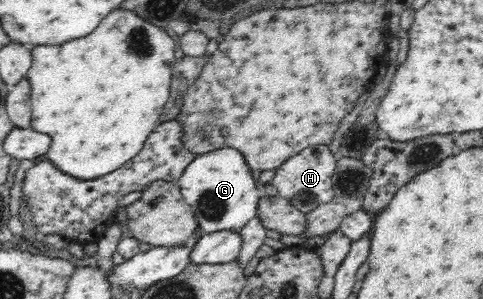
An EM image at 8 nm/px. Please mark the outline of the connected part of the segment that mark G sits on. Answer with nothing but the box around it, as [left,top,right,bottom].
[176,147,262,234]

